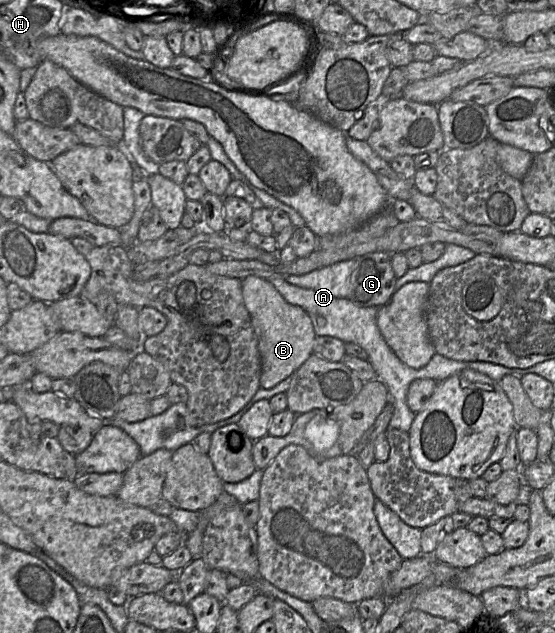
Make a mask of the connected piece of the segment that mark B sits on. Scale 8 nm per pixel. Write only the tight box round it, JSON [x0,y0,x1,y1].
[241,276,316,389]

